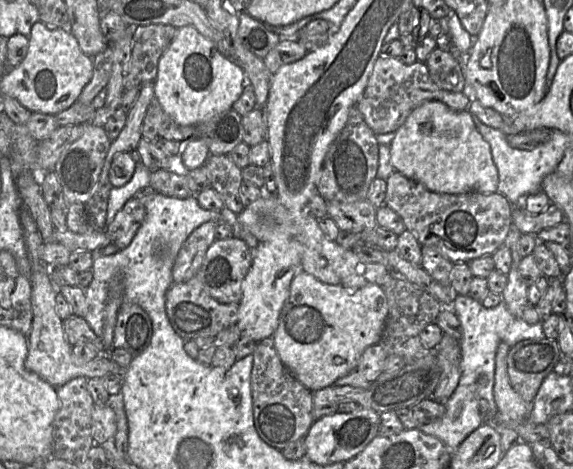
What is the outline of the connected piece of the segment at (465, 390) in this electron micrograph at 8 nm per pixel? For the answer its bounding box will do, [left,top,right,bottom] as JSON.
[418,295,544,453]

